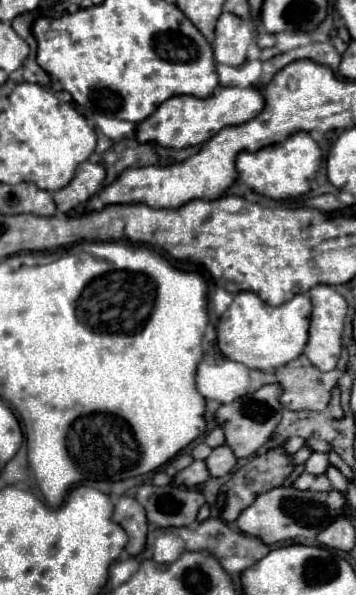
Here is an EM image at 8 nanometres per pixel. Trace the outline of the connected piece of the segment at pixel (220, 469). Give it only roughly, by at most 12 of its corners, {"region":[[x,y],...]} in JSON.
{"region":[[218,446],[204,462],[210,476],[226,476],[236,458],[228,446]]}

